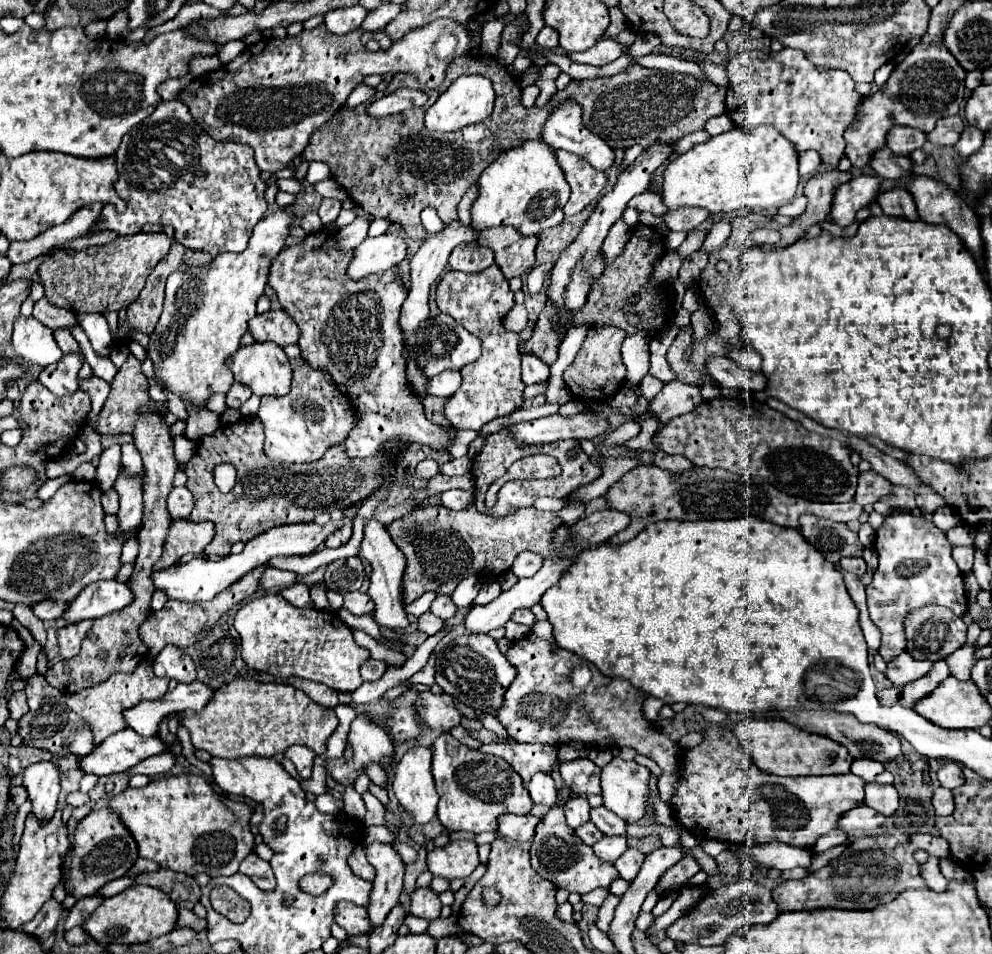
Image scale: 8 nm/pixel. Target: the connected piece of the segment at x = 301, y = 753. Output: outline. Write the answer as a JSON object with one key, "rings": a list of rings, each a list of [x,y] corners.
{"rings":[[[292,745],[284,753],[284,758],[288,758],[295,765],[300,778],[310,778],[314,763],[315,754],[302,745]]]}

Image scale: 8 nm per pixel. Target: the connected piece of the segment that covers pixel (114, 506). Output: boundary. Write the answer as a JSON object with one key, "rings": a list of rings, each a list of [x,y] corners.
{"rings":[[[108,490],[102,494],[102,504],[104,504],[104,510],[108,514],[116,514],[118,512],[118,494],[116,490]]]}

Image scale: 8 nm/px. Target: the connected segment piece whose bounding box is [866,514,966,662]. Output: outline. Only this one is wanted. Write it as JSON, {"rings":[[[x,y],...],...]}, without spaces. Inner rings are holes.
{"rings":[[[890,514],[884,518],[884,524],[876,530],[874,550],[878,552],[878,570],[874,572],[872,582],[866,586],[868,596],[868,610],[872,622],[882,632],[882,644],[878,654],[892,662],[892,658],[906,652],[906,638],[904,638],[904,618],[924,606],[948,606],[956,616],[966,614],[966,594],[962,584],[962,572],[958,570],[954,558],[952,558],[952,544],[946,540],[946,534],[934,526],[932,520],[926,520],[924,516],[914,514]]]}

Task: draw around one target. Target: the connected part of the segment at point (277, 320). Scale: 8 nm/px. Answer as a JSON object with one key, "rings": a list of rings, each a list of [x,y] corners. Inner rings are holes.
{"rings":[[[270,310],[266,314],[256,314],[248,322],[248,326],[256,342],[276,342],[278,346],[288,346],[296,344],[300,338],[296,322],[284,310]]]}

